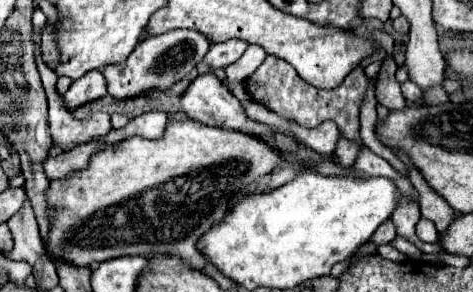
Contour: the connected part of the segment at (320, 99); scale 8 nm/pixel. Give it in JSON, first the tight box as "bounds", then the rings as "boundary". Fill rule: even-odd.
{"bounds":[243,56,377,142],"boundary":[[[267,56],[265,62],[243,84],[245,84],[245,92],[255,102],[267,106],[277,116],[295,118],[301,126],[307,126],[307,128],[315,128],[325,120],[333,120],[339,126],[343,138],[359,142],[361,140],[359,138],[359,110],[361,110],[367,90],[377,86],[377,78],[369,78],[363,66],[357,66],[337,88],[323,90],[309,82],[303,82],[301,76],[295,72],[295,68],[289,66],[285,60],[277,56]]]}

